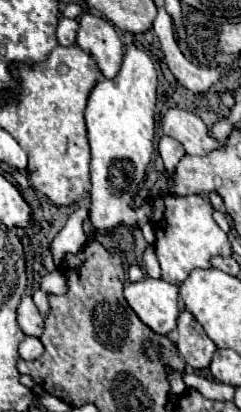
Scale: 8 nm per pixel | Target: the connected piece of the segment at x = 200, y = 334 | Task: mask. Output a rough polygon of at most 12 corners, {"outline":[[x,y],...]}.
{"outline":[[188,310],[178,316],[178,352],[204,370],[216,352]]}

